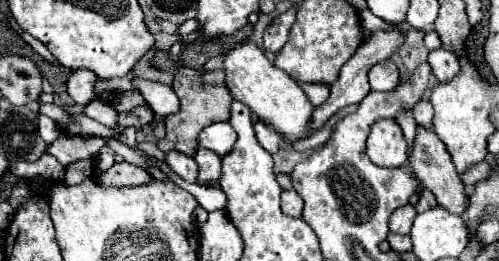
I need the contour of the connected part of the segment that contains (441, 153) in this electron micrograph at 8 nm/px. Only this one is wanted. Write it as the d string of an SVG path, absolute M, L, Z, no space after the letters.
M418 128L418 138L416 138L416 146L412 150L412 166L414 166L414 174L420 180L420 184L430 190L438 204L448 210L450 214L462 216L466 210L466 192L464 192L464 184L450 160L448 150L444 148L444 144L440 142L440 138L434 134L434 130L422 130Z

